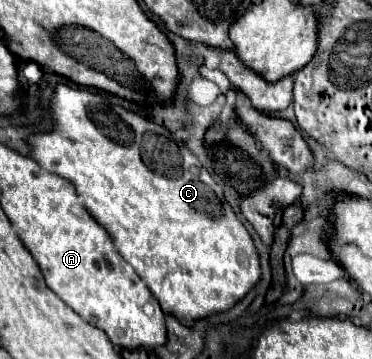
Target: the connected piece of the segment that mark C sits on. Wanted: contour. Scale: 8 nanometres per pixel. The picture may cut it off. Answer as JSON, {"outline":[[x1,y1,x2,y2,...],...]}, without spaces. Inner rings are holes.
{"outline":[[58,84,56,86,56,94,52,98,52,110,54,110,54,122,56,122,56,128,54,132,50,134,36,134,36,136,30,136,28,144,32,148,32,158,42,166,46,168,48,172,54,172,66,180,70,180,78,194,82,196,82,202,86,204,86,208,90,210,90,214,98,220,98,224,102,224,108,234,112,236,120,256,136,270,136,274,148,284,148,288,152,290,152,294,158,298,162,310,170,316,174,316,176,320,180,320,184,326,192,328,192,324,196,320,202,320,202,318,208,318,210,314,220,314,220,312,228,312,236,302,240,302,262,278,262,272,260,272,260,256,258,256,258,250,248,234,248,230,244,228,244,224,238,220,234,208,226,202,224,198,224,192,222,192,222,186,210,176,210,172,200,164,200,160,180,142,174,140,172,132,168,132,166,128,154,124,152,120,146,120,122,106,116,106,112,102,108,102,106,96,102,96,100,92,94,92,94,90,86,90,86,88,70,88,70,86,64,86,64,84]]}

